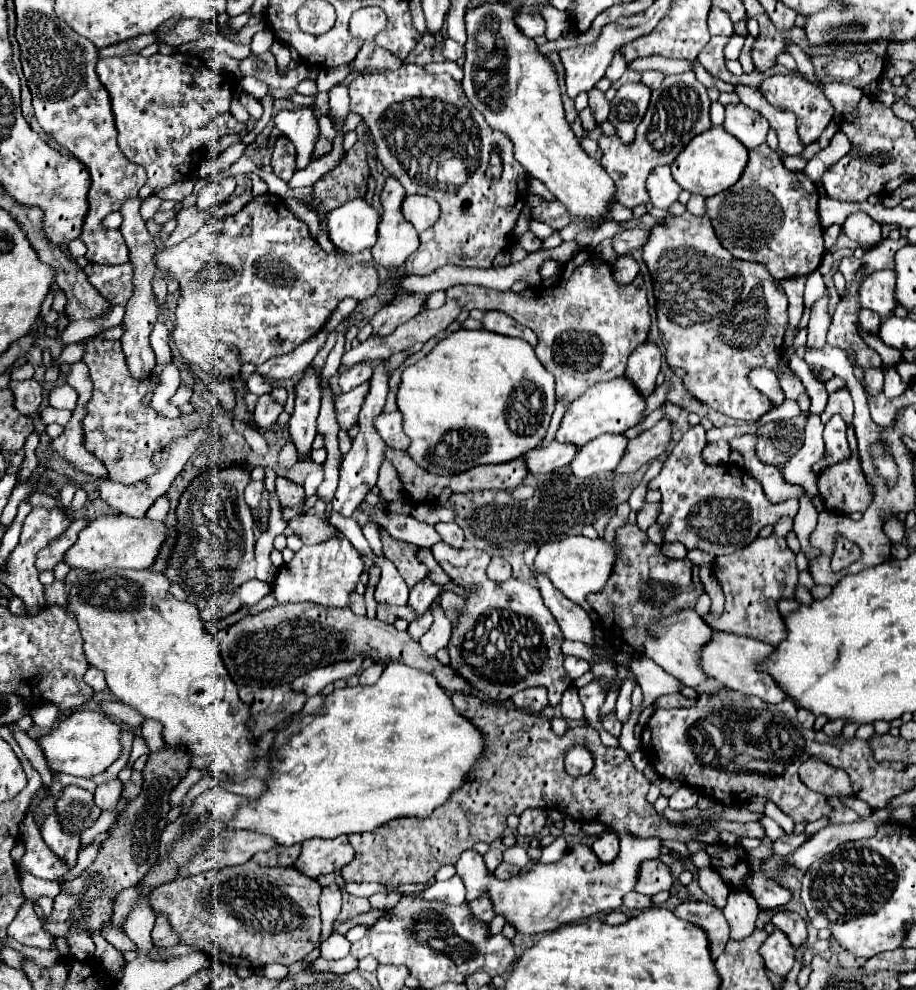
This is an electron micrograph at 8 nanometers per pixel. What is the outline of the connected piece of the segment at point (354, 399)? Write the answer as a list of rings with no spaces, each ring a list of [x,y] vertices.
[[[369,382],[353,388],[351,392],[335,396],[335,412],[341,428],[353,428],[357,424],[357,416],[367,394],[369,394]]]

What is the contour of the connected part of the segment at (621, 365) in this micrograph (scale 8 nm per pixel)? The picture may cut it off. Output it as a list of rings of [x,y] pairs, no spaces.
[[[583,248],[563,264],[559,280],[549,288],[525,288],[523,292],[515,294],[511,290],[499,292],[481,286],[453,286],[447,290],[447,304],[443,308],[411,318],[385,338],[371,336],[357,348],[347,350],[341,356],[341,366],[351,368],[359,362],[387,360],[391,354],[401,352],[415,342],[427,342],[445,330],[453,320],[457,320],[461,312],[469,312],[473,308],[483,312],[501,310],[537,334],[539,344],[535,354],[541,364],[555,376],[557,400],[563,404],[573,402],[597,382],[619,378],[627,368],[629,354],[647,340],[651,326],[643,274],[637,274],[633,282],[621,286],[613,278],[613,266],[603,262],[595,250]]]

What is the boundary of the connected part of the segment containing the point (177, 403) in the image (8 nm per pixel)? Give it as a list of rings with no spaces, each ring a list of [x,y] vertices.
[[[179,386],[179,390],[175,392],[175,396],[169,400],[175,408],[181,408],[183,404],[187,404],[189,400],[191,400],[191,396],[193,396],[193,388],[191,386]]]

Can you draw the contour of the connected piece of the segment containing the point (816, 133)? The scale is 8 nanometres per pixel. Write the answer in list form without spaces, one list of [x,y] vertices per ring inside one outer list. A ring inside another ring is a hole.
[[[771,76],[767,80],[761,82],[761,90],[763,96],[767,98],[767,102],[775,108],[783,108],[789,110],[797,116],[797,132],[801,134],[801,142],[805,142],[805,146],[817,142],[817,138],[821,136],[821,132],[827,128],[827,124],[833,118],[833,104],[827,100],[827,96],[823,94],[823,90],[805,80],[805,78],[795,78],[795,76]]]

